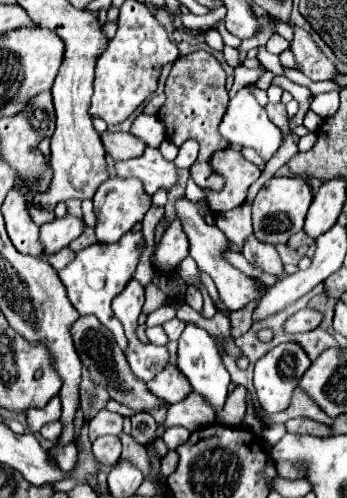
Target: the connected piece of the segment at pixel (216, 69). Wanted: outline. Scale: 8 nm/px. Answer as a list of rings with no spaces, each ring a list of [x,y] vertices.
[[[200,49],[196,52],[178,58],[172,65],[164,92],[166,92],[166,102],[158,112],[158,118],[166,126],[166,136],[172,140],[176,146],[186,142],[188,138],[198,140],[200,144],[200,156],[192,164],[190,172],[194,174],[194,182],[200,188],[210,188],[210,190],[220,190],[222,188],[222,178],[214,176],[208,168],[208,160],[216,150],[222,150],[228,146],[228,142],[218,134],[218,124],[226,112],[228,106],[228,92],[224,88],[226,84],[226,74],[220,62],[209,52]]]

